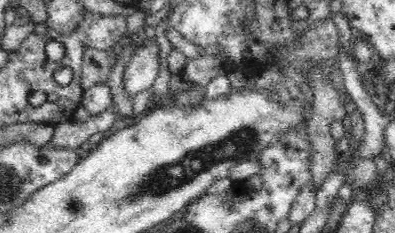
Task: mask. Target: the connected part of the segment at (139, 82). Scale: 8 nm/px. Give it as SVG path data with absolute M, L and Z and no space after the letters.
M141 35L141 40L140 47L136 48L134 57L123 73L124 87L130 96L150 89L158 77L160 67L158 43L148 41L143 35Z

